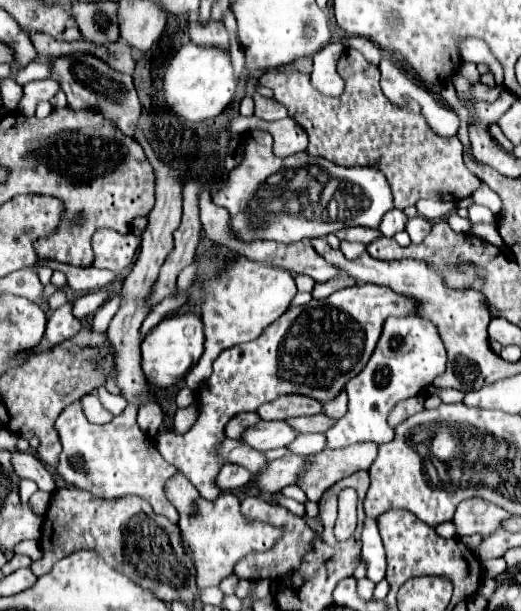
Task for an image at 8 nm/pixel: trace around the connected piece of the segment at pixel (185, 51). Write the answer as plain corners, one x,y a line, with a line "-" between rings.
193,41
183,45
163,77
163,91
167,105
181,117
189,121
205,121
217,117
233,99
237,87
237,77
233,73
231,55
221,47
201,47

